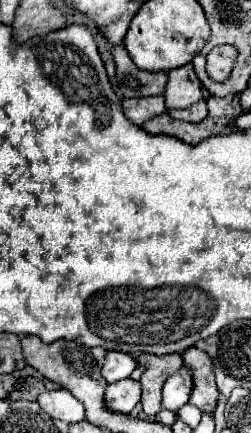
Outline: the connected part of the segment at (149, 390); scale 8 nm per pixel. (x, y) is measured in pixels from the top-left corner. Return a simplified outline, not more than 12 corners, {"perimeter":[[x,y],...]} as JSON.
{"perimeter":[[140,355],[144,367],[142,409],[160,411],[164,381],[182,367],[182,357]]}

